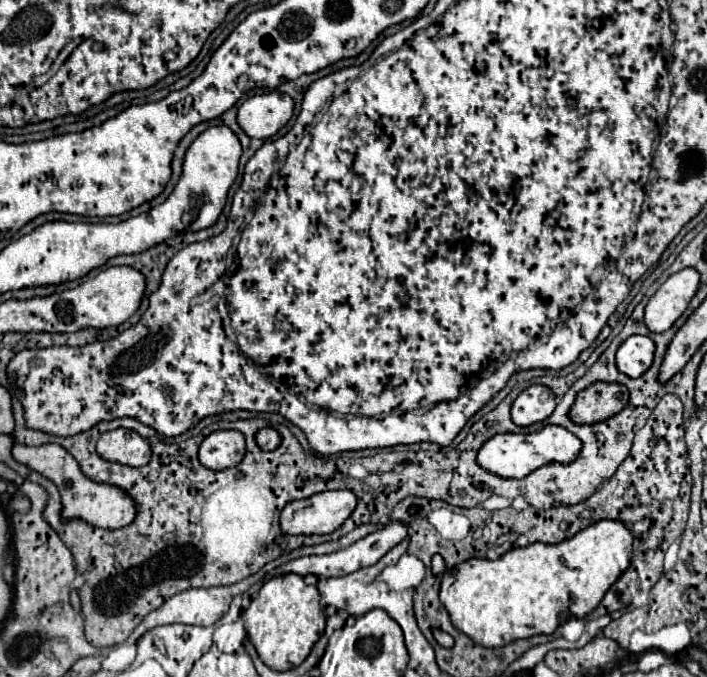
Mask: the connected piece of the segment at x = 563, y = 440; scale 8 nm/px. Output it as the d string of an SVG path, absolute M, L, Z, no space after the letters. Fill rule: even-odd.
M546 425L544 429L528 433L528 435L524 435L524 433L498 433L498 435L490 437L480 447L476 461L482 469L486 469L492 475L498 475L504 479L522 479L546 463L552 463L552 461L570 463L570 461L574 461L580 445L582 443L578 441L578 437L574 437L570 431L566 431L558 425Z

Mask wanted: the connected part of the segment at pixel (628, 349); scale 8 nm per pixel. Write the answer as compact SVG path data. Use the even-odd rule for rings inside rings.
M632 335L618 347L616 367L630 379L638 379L652 365L652 359L654 359L652 339L644 335Z

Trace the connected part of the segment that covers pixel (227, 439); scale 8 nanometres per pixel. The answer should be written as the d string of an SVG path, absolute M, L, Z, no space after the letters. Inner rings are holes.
M214 431L200 443L200 461L204 467L222 471L236 467L246 453L244 435L240 431Z

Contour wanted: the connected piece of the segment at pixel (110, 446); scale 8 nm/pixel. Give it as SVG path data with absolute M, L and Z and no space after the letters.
M122 427L102 433L96 449L104 459L130 467L140 467L150 461L150 445L146 439L142 439L136 431Z

